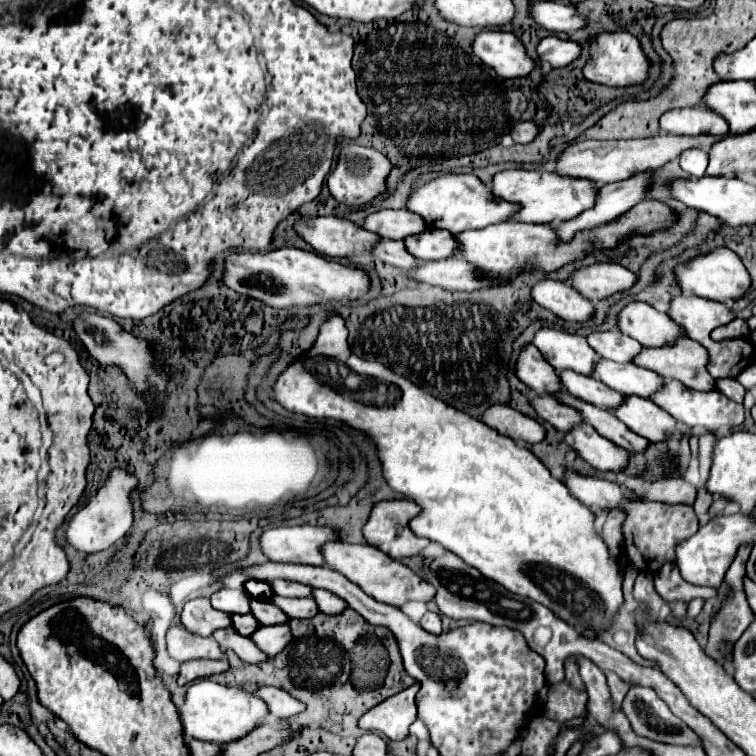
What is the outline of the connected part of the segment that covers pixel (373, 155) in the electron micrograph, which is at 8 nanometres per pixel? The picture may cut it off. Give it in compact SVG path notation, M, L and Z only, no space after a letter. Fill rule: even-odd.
M350 142L342 148L338 166L328 176L330 194L336 198L336 202L342 202L346 206L368 204L376 196L386 192L386 178L388 178L390 170L392 170L392 164L384 154L376 152L374 148L364 148L364 146L358 146L356 142Z

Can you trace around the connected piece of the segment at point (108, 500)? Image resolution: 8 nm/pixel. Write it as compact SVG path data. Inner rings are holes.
M112 468L106 478L106 484L96 492L96 496L86 504L86 508L82 508L72 516L68 524L68 542L76 550L86 554L106 550L116 542L120 542L128 534L134 522L134 508L132 508L130 494L136 488L138 488L138 478L134 474L130 474L124 468Z

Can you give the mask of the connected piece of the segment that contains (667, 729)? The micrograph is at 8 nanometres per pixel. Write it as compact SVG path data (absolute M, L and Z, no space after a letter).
M632 686L624 698L622 712L636 736L670 746L688 746L698 740L696 734L670 712L668 704L660 700L652 688Z

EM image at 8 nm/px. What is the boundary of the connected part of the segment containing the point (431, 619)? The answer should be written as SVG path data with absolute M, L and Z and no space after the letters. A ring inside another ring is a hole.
M426 612L420 620L420 626L432 634L440 634L442 632L442 626L440 626L440 616L434 614L434 612Z

